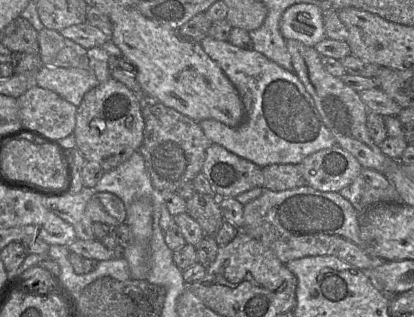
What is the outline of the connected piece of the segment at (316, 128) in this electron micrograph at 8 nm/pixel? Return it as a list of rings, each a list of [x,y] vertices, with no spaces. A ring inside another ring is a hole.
[[[209,35],[200,43],[203,50],[221,67],[235,86],[245,110],[245,119],[237,127],[229,127],[214,119],[200,121],[201,129],[212,143],[221,145],[231,153],[261,168],[275,164],[298,165],[309,155],[336,145],[334,137],[322,121],[312,97],[294,71],[282,68],[254,49],[245,50],[232,45],[229,41],[219,41]]]

